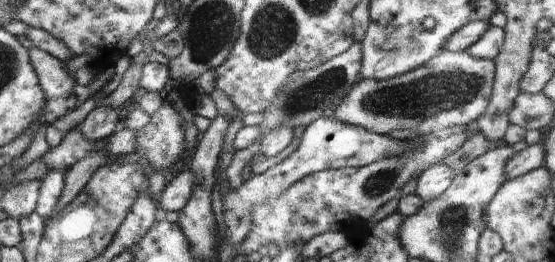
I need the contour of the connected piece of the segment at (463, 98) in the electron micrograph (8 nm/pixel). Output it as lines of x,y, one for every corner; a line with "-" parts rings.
439,50
424,66
405,72
401,76
387,78
387,80
358,81
347,98
334,108
335,114
332,118
379,135
388,135
394,130
409,130
412,134
429,134
431,130
439,130
443,126
466,126
477,121
477,118
487,109
495,76
494,60
473,58
466,51

